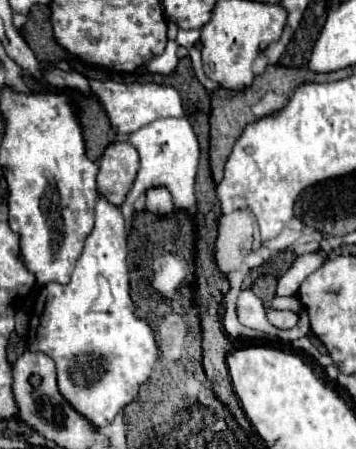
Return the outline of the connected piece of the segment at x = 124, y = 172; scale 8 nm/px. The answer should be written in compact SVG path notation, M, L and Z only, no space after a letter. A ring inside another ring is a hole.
M128 142L110 144L100 160L100 172L96 178L98 194L110 204L120 206L136 178L138 152Z

